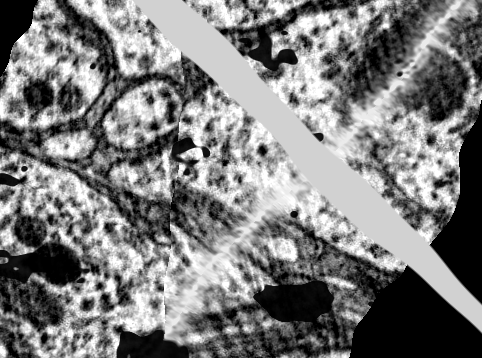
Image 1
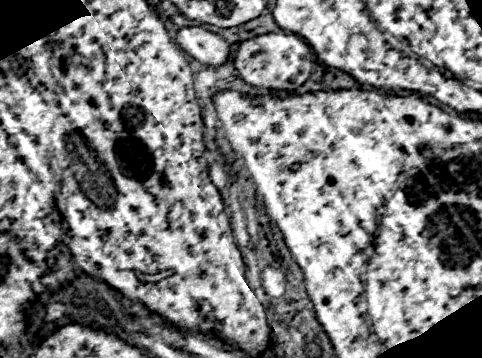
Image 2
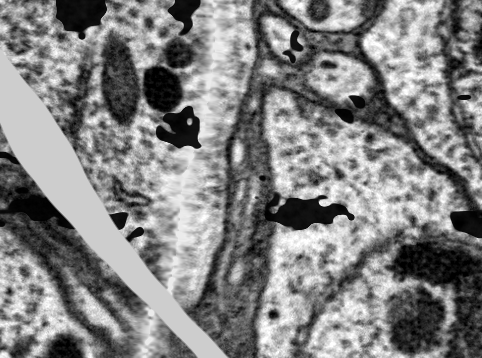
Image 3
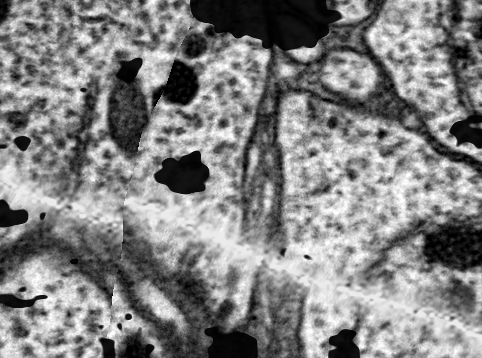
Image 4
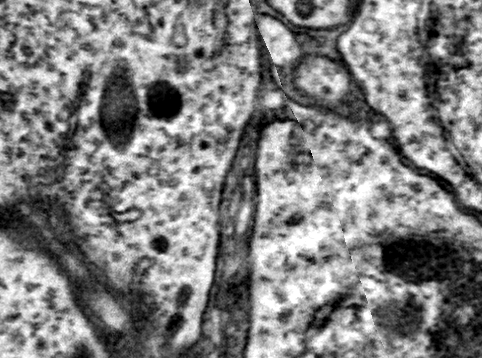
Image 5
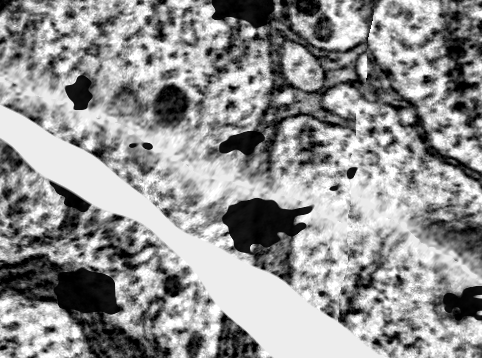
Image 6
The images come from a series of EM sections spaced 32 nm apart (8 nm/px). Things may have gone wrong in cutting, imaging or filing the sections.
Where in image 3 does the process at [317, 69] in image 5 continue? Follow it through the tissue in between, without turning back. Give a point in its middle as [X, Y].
[340, 78]

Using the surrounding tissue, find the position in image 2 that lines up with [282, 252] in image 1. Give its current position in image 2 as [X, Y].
[273, 282]

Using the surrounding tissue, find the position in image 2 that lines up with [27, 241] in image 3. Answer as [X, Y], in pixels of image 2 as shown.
[99, 334]

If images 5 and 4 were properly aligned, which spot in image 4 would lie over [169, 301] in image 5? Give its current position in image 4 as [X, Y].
[218, 288]

